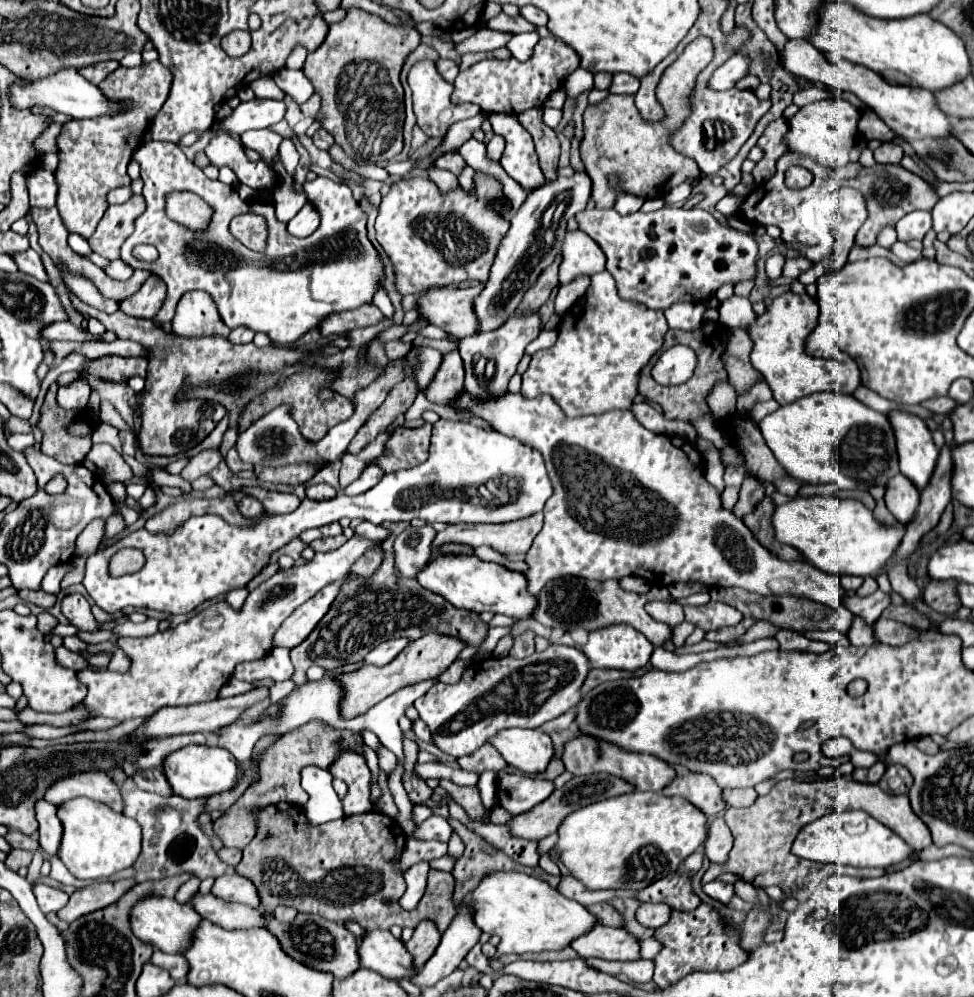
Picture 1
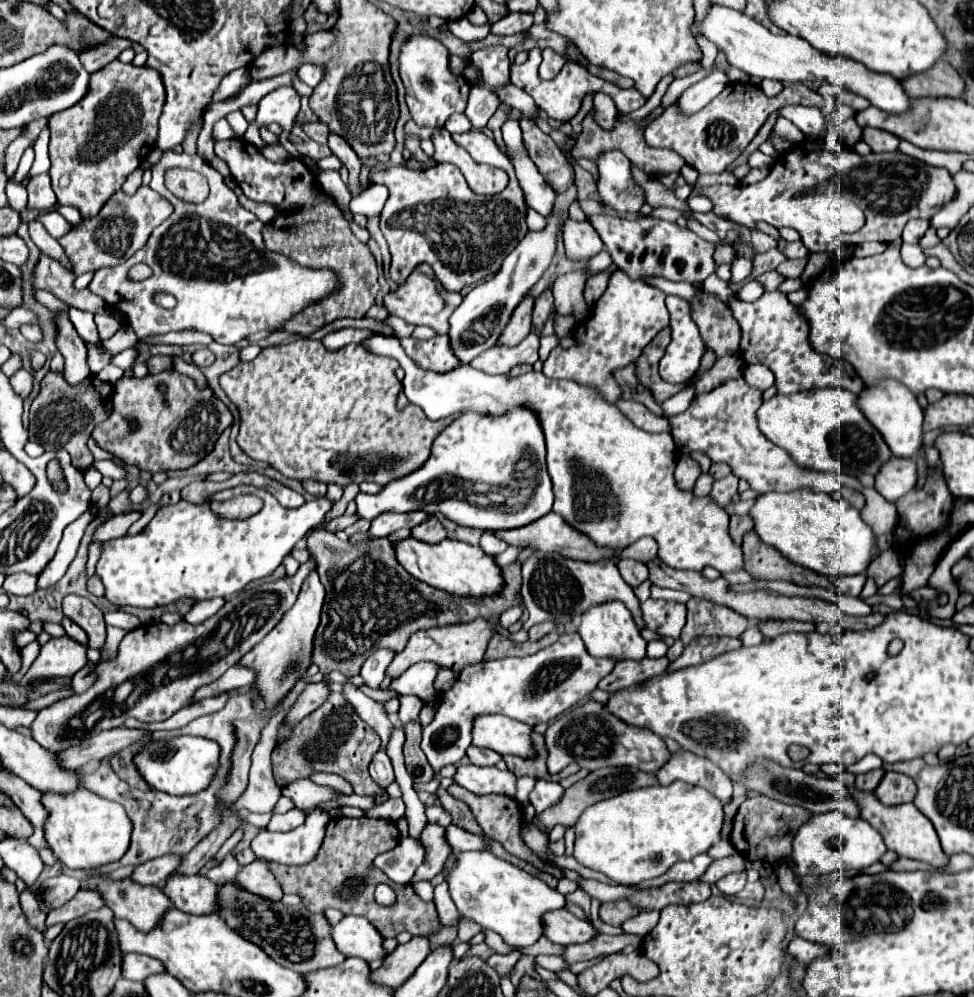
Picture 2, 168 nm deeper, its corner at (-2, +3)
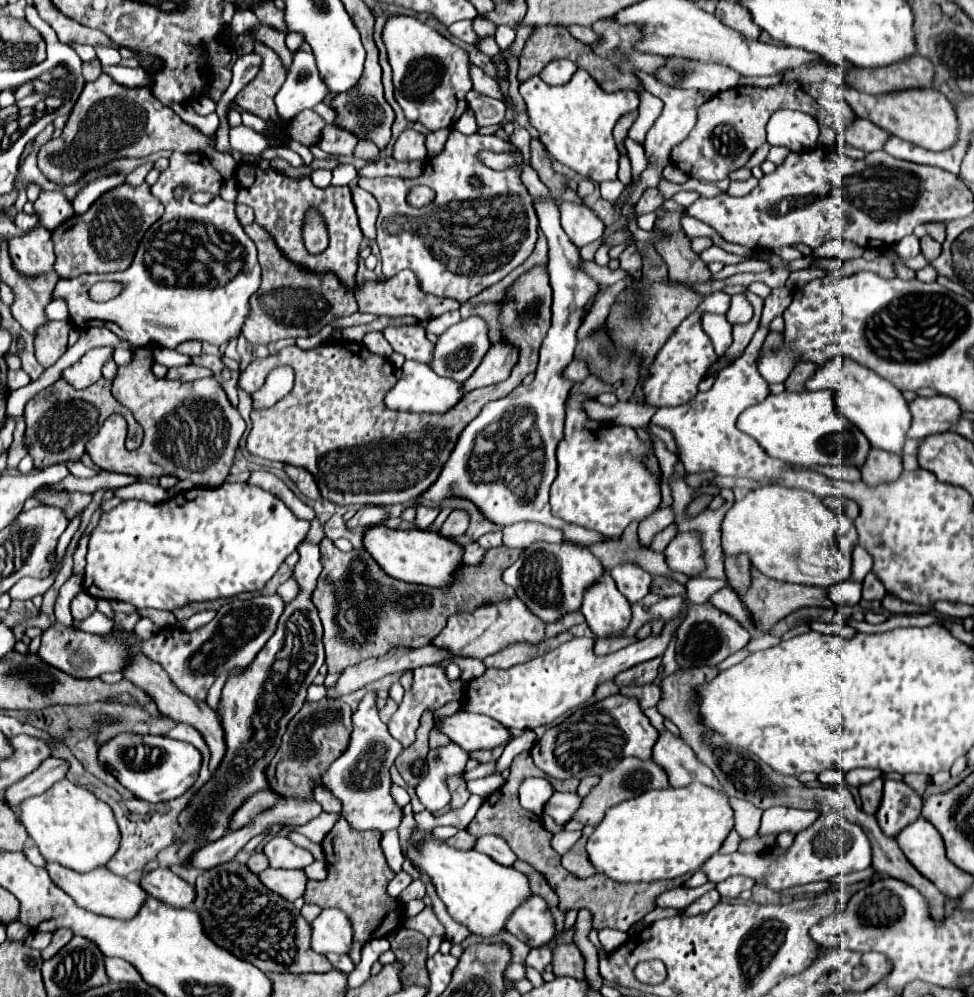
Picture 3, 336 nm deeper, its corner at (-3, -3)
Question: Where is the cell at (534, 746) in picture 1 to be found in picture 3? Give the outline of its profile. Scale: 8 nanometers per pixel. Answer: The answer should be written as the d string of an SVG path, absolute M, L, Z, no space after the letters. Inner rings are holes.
M456 711L450 717L440 717L436 729L444 733L452 743L460 745L466 753L506 745L512 737L510 731L492 717L470 711Z

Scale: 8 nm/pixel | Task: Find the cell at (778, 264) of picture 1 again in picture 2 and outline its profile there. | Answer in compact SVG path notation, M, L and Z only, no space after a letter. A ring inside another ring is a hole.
M753 280L743 284L741 291L739 291L739 299L743 299L743 301L757 301L763 293L764 287L761 287L761 283Z

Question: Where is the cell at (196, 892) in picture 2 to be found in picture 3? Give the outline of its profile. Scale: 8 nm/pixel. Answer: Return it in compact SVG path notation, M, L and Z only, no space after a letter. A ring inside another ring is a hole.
M166 867L144 873L140 877L140 885L150 897L156 897L172 907L190 907L194 901L194 887Z

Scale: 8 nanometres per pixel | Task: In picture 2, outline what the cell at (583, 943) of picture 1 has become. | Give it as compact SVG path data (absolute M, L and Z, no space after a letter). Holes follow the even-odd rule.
M567 909L551 911L543 917L545 937L559 945L587 943L599 935L599 931L587 919L577 919Z

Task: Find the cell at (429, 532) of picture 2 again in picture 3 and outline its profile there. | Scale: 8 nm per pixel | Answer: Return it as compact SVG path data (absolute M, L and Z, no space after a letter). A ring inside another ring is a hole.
M462 509L452 511L450 517L444 521L444 525L442 525L442 529L440 529L440 535L442 535L442 537L448 537L448 539L458 537L458 535L466 533L468 525L470 525L470 515L468 515L466 511L462 511Z

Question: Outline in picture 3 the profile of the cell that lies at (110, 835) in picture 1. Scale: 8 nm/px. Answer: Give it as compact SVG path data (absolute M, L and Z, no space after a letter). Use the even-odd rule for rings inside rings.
M68 779L58 781L38 797L28 797L28 801L22 801L18 809L18 821L26 827L42 857L72 871L88 873L94 867L106 865L120 845L120 829L112 809L96 799L88 789L78 787Z

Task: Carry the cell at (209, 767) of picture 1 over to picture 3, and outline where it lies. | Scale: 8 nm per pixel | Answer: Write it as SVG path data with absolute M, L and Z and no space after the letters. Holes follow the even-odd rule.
M120 733L100 745L100 761L104 767L128 789L134 797L160 803L170 801L186 793L200 771L202 755L200 751L184 741L156 737L156 735L136 735L136 733Z

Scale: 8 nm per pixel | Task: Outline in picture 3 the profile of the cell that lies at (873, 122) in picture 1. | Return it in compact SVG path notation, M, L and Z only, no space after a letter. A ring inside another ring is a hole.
M852 87L842 89L844 99L852 107L852 111L882 127L890 135L898 135L904 141L910 141L918 147L930 151L942 151L954 145L958 121L952 103L936 89L912 89L908 93L888 93L888 97L870 97L868 93L856 91Z

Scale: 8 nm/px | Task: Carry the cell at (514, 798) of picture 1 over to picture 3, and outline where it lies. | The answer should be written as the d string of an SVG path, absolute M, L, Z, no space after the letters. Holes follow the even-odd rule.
M554 793L550 797L550 801L544 807L544 813L548 813L550 817L554 817L556 823L564 825L572 819L572 813L576 813L576 809L580 809L582 805L582 797L576 793Z

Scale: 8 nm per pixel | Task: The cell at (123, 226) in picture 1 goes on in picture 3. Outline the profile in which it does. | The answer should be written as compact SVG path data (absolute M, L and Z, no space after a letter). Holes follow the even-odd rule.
M142 183L138 187L134 185L118 185L106 193L102 193L84 215L74 215L76 225L64 229L64 225L56 227L52 231L52 241L54 241L54 253L56 253L56 261L54 261L54 271L60 277L76 277L80 273L112 273L112 271L124 271L130 267L138 241L142 239L142 235L146 233L148 225L152 225L152 221L158 221L160 215L164 213L162 203L150 193L150 185Z

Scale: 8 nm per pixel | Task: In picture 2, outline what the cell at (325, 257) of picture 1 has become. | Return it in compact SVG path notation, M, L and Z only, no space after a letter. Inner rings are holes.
M163 151L159 163L151 167L153 179L149 187L171 201L175 211L159 227L153 229L149 241L139 249L129 265L117 265L99 269L89 283L89 289L103 297L111 305L111 295L117 295L117 303L111 309L127 313L127 323L133 327L139 339L165 335L169 331L197 329L213 335L217 343L237 345L251 333L269 331L275 333L287 323L287 319L299 315L299 311L327 299L327 295L339 291L341 283L333 271L299 267L287 255L267 251L263 247L263 221L255 213L247 211L237 195L223 183L223 175L215 171L199 155L187 155L179 151ZM181 167L191 169L207 177L211 193L203 203L187 203L167 191L163 179L167 169ZM137 263L145 263L153 269L153 275L145 281L129 279L129 269ZM157 291L175 295L177 305L173 309L157 307L151 297Z

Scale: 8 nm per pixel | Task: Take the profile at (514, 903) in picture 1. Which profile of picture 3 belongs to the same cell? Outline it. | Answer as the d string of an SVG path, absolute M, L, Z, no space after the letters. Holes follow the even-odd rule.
M418 825L412 827L406 857L410 859L412 867L430 877L436 895L446 905L446 911L454 921L468 927L470 933L486 937L496 935L500 929L504 929L504 923L512 915L512 911L530 897L528 879L514 867L504 867L474 849L454 849L442 839L436 839L432 831L420 831Z

